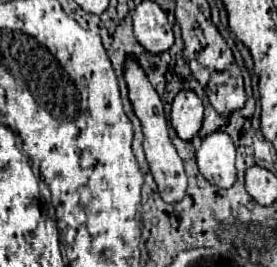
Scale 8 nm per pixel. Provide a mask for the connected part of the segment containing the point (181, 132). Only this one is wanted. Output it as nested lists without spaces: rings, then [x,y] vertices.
[[[181,90],[171,108],[171,126],[181,140],[193,140],[201,130],[203,122],[203,102],[191,90]]]

